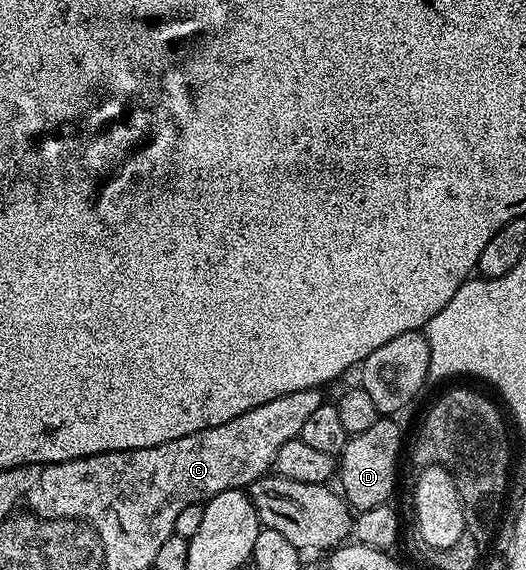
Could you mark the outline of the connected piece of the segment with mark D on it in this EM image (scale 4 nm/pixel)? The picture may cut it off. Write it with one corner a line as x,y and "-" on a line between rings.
379,416
372,428
359,434
351,434
347,437
346,446
342,449
336,462
336,478
342,481
340,493
355,511
361,512
368,508
387,505
394,494
394,485
398,482
398,457
402,454
402,430
394,423
390,416

